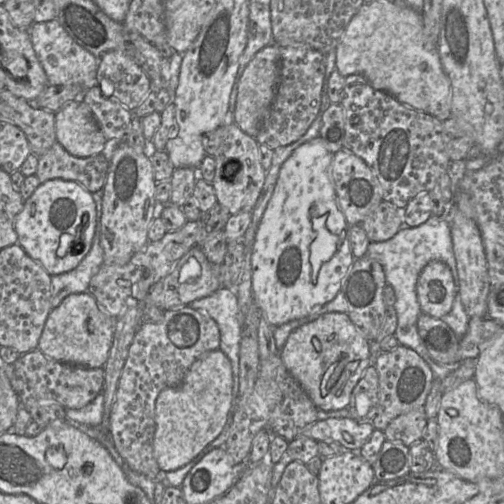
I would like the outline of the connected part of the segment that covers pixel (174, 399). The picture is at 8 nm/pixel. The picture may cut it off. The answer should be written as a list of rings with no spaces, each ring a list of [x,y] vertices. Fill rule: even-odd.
[[[216,349],[200,356],[179,385],[159,393],[155,404],[153,450],[161,471],[185,466],[220,435],[232,405],[232,389],[231,362],[225,353]]]

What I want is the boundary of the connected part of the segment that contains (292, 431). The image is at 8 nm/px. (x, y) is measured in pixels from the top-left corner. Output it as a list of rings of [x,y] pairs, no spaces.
[[[280,355],[260,360],[258,377],[251,391],[240,399],[224,448],[234,464],[245,463],[259,431],[274,432],[290,442],[300,435],[301,430],[318,421],[317,414],[318,408],[287,371]]]

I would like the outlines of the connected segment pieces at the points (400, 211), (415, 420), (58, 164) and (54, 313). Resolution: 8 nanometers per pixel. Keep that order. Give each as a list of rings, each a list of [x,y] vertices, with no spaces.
[[[382,201],[363,220],[364,229],[370,242],[382,242],[392,238],[404,226],[404,208]]]
[[[424,407],[399,415],[384,430],[386,440],[399,441],[406,446],[422,440],[428,423]]]
[[[55,142],[38,159],[35,175],[40,183],[51,179],[75,181],[90,193],[102,190],[110,164],[110,153],[79,158],[69,154],[62,145]]]
[[[89,292],[71,294],[49,312],[38,350],[48,358],[68,365],[103,368],[112,346],[114,331],[115,319],[99,306]]]

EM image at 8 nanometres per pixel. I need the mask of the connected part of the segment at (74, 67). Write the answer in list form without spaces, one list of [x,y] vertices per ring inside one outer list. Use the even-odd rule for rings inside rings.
[[[56,20],[33,23],[29,28],[33,49],[50,85],[79,85],[83,90],[97,86],[99,58],[78,45]]]

